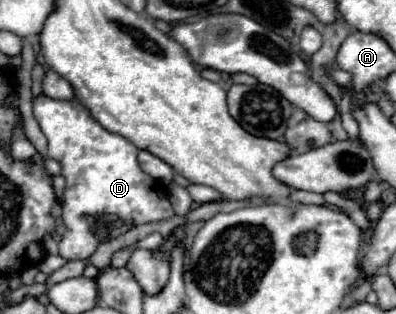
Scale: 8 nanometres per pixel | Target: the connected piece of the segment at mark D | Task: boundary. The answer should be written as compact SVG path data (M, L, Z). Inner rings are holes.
M39 96L33 100L35 118L49 140L49 156L59 160L65 178L63 216L65 232L59 240L59 256L69 260L85 260L99 246L93 234L95 220L105 214L117 216L133 224L159 222L171 218L173 206L161 182L145 174L137 164L137 146L119 134L105 130L79 100L53 100Z

